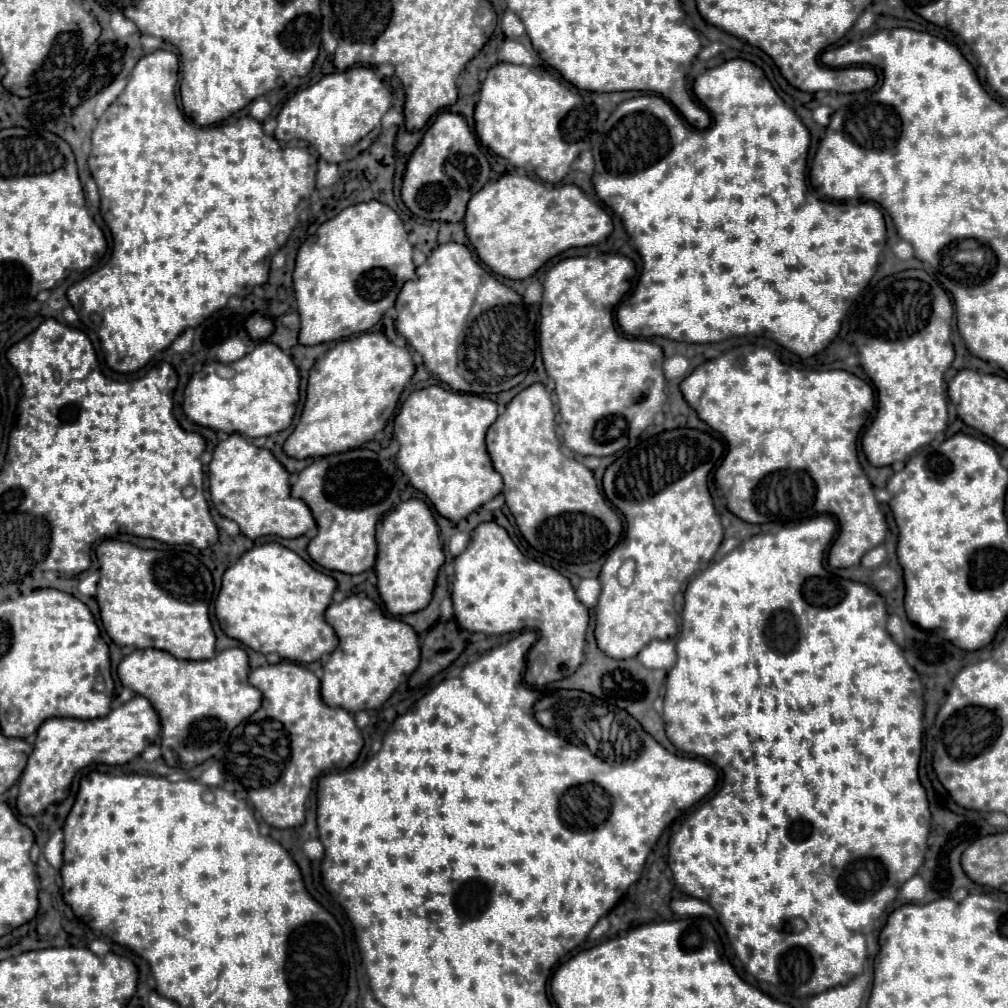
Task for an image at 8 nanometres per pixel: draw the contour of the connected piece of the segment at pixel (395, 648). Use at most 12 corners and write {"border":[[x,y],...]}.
{"border":[[366,595],[326,609],[322,699],[378,709],[420,665],[416,631]]}

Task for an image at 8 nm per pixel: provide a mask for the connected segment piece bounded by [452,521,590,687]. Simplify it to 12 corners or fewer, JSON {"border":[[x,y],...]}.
{"border":[[494,521],[454,561],[462,629],[538,633],[530,687],[576,673],[590,613]]}

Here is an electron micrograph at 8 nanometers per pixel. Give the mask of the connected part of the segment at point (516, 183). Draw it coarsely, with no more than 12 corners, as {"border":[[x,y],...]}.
{"border":[[490,179],[468,239],[494,273],[526,279],[612,219],[578,185]]}

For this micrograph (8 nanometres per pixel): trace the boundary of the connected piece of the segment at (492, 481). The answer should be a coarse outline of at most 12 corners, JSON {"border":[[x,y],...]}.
{"border":[[434,385],[394,419],[398,467],[450,521],[502,491],[492,399]]}

